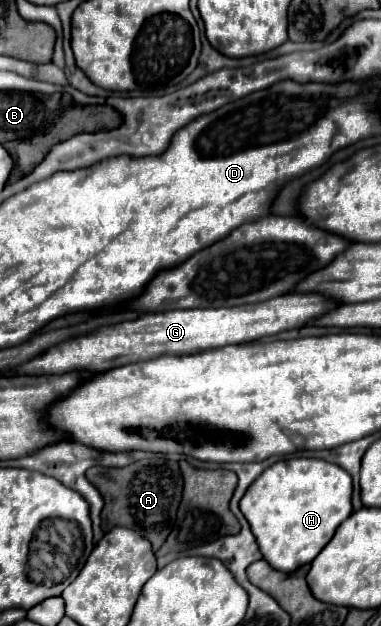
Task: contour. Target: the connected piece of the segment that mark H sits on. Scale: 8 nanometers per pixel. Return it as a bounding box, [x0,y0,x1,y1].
[239,458,351,572]

